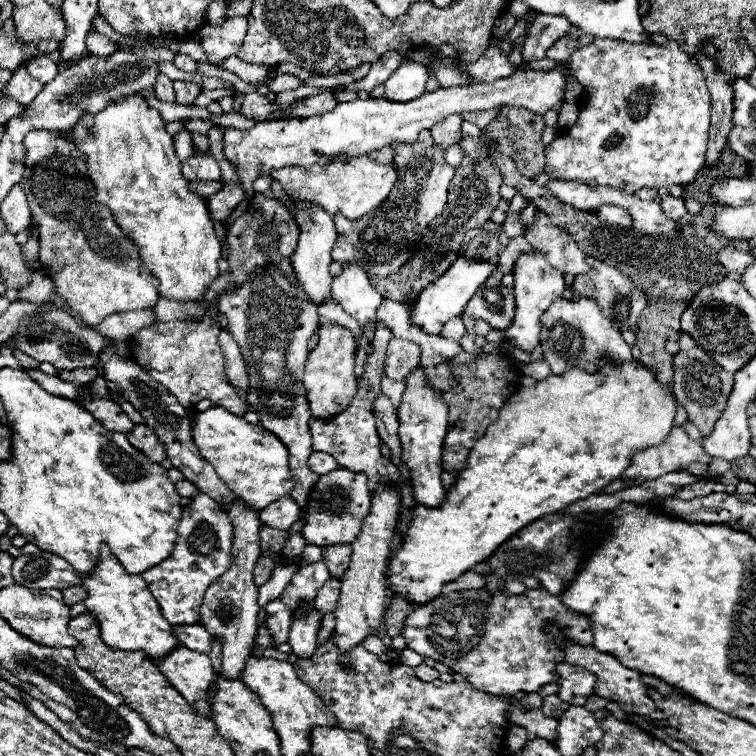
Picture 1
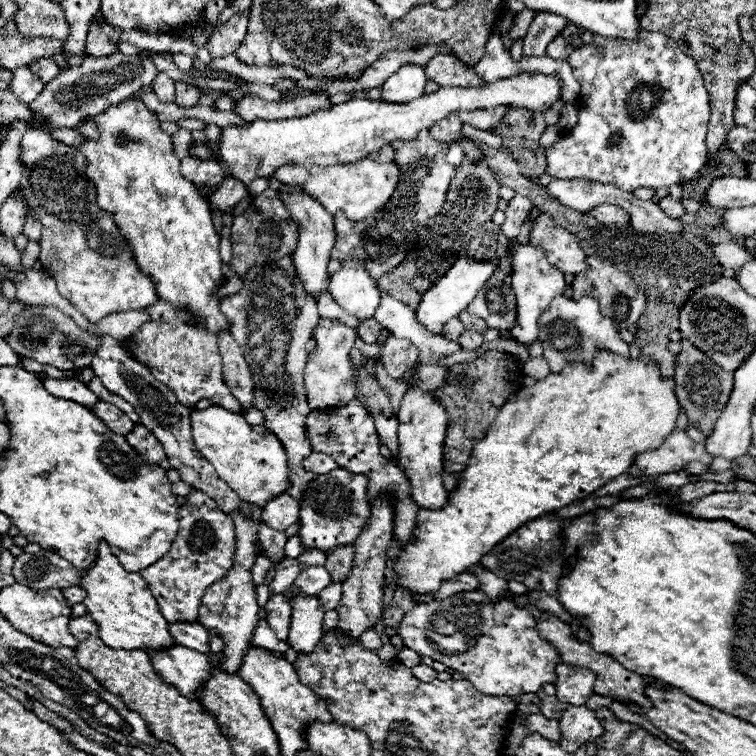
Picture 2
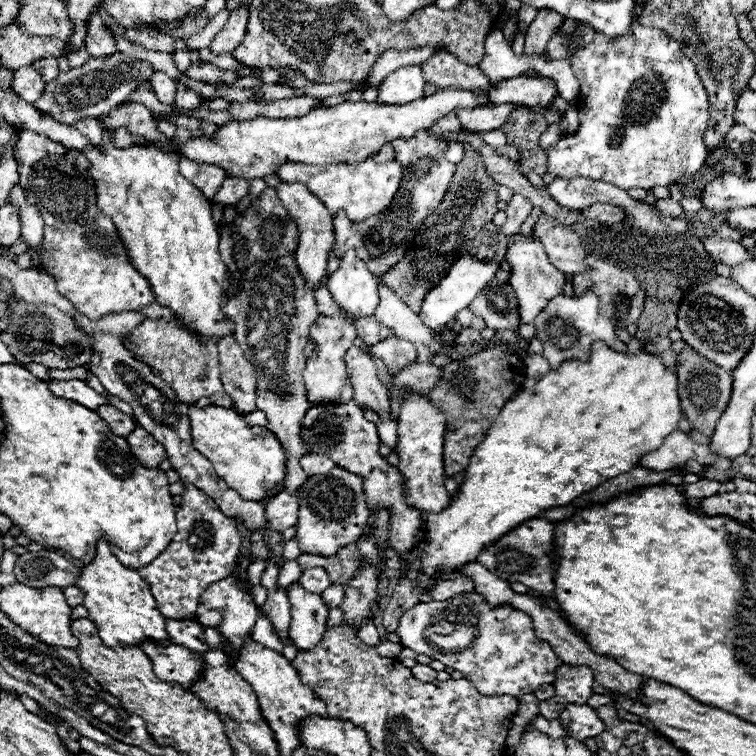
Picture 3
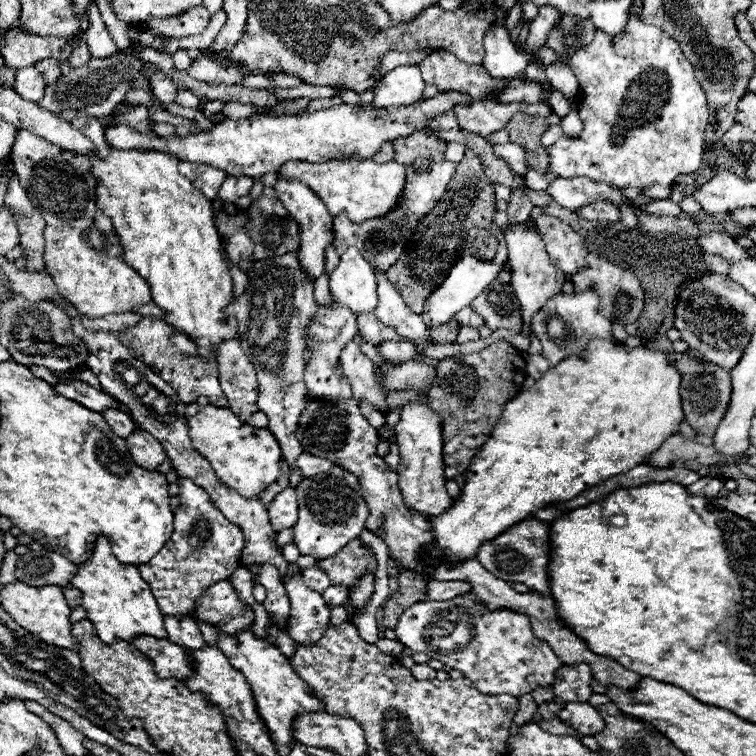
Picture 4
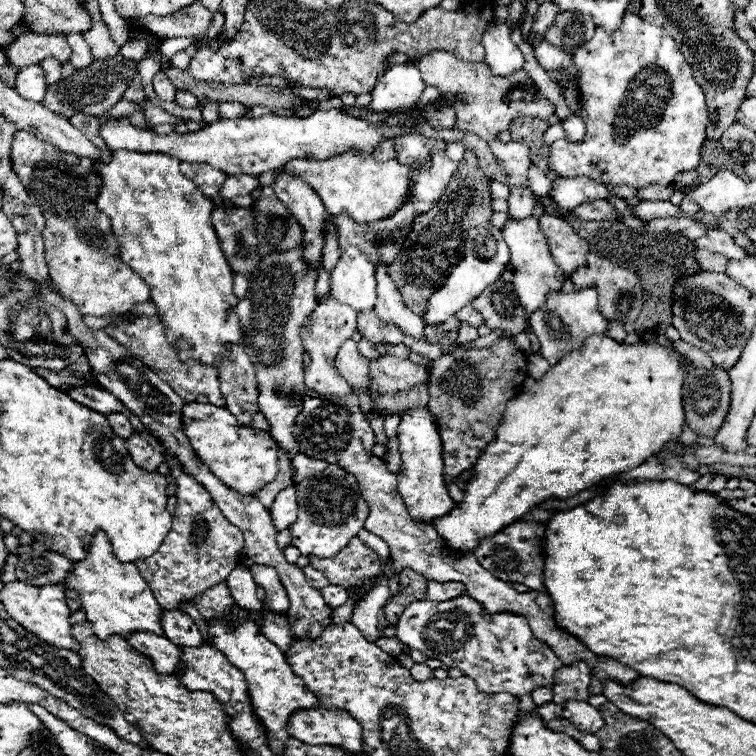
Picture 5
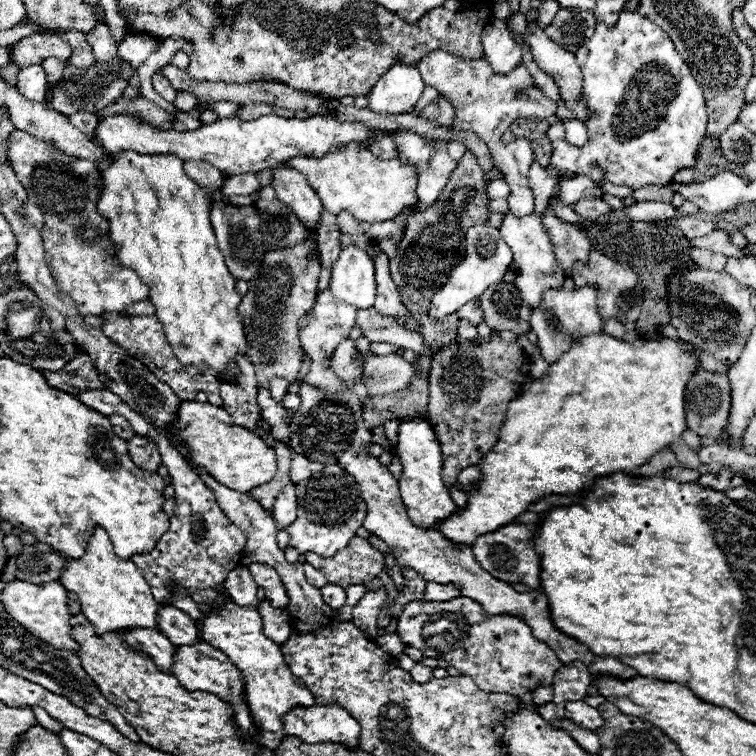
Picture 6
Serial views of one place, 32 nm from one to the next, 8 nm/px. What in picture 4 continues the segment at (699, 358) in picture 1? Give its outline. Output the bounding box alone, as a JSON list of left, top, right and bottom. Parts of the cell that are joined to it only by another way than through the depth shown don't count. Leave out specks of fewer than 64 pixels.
[676,354,732,438]

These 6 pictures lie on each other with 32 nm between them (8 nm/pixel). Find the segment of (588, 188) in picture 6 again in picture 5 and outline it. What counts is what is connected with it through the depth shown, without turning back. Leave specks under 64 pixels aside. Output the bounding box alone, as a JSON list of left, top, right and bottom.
[552,176,608,210]

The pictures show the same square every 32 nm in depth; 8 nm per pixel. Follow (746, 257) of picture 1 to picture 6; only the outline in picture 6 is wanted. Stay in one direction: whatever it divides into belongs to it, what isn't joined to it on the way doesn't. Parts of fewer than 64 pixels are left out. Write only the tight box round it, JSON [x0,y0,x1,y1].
[688,230,744,258]

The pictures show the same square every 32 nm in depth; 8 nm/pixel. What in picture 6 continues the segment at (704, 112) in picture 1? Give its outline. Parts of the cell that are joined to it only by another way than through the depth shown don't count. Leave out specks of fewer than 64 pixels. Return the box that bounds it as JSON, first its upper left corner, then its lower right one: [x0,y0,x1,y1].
[550,10,708,188]

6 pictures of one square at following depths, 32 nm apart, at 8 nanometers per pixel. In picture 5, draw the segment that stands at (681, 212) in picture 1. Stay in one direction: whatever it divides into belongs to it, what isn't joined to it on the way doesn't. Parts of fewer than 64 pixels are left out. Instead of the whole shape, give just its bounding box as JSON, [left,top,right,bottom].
[630,202,680,220]

